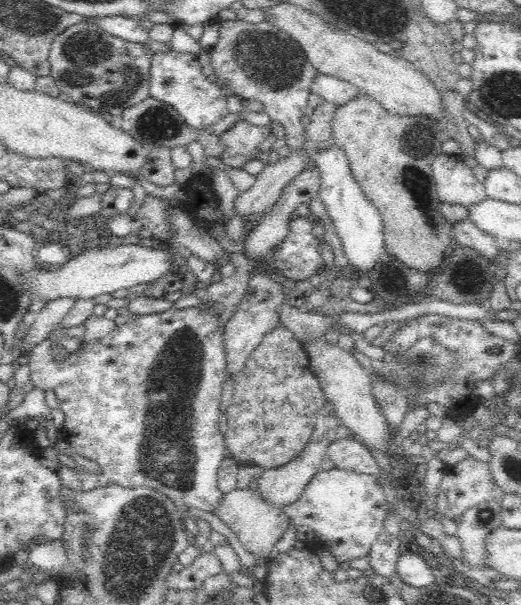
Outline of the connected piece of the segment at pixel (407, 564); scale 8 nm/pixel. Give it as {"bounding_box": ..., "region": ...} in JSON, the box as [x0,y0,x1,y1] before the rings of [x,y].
{"bounding_box":[396,552,437,589],"region":[[[411,552],[402,554],[398,560],[396,574],[405,584],[424,589],[437,581],[426,556],[417,556]]]}

